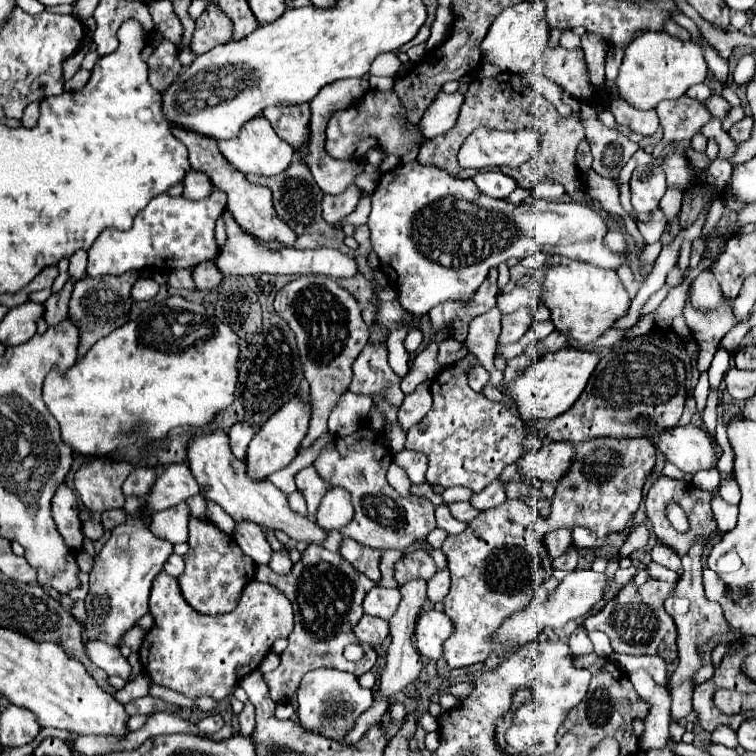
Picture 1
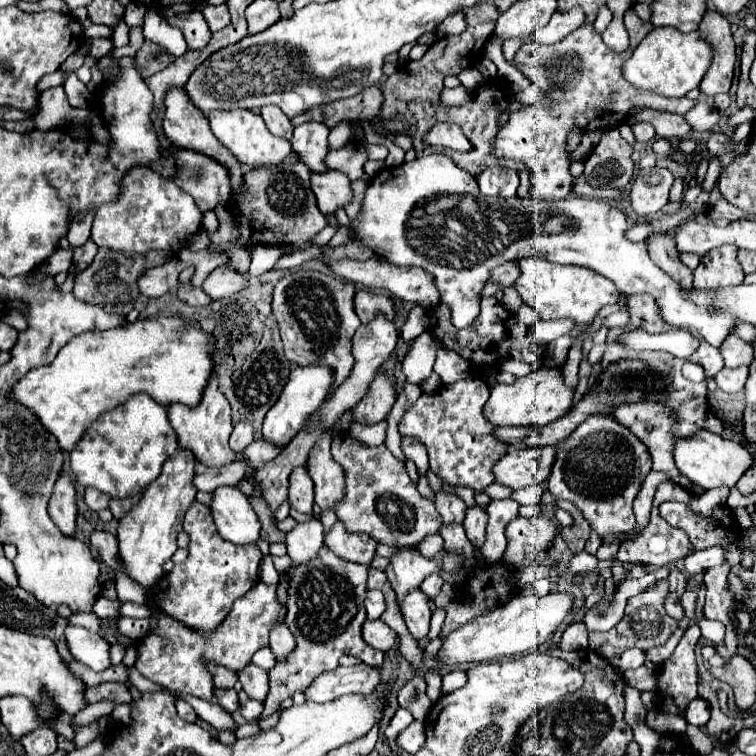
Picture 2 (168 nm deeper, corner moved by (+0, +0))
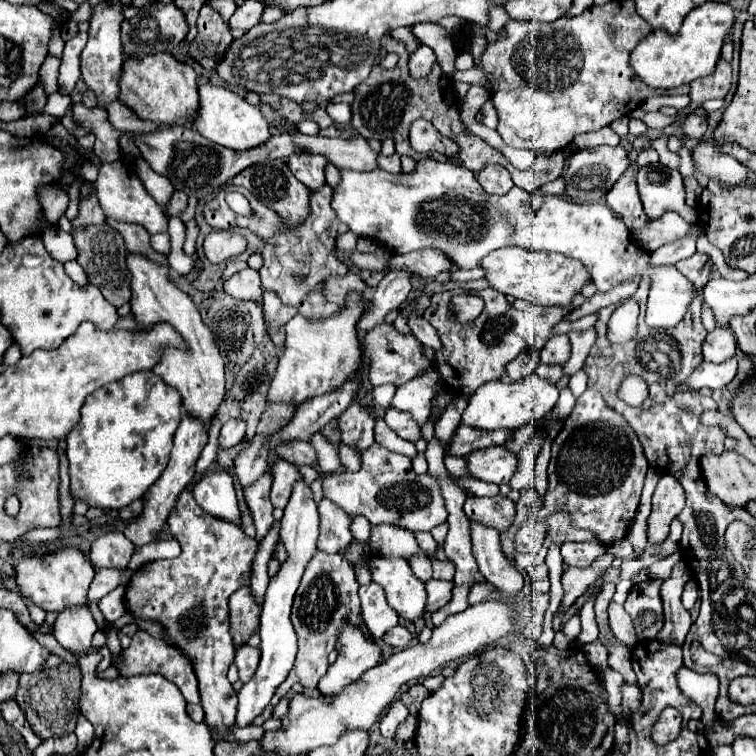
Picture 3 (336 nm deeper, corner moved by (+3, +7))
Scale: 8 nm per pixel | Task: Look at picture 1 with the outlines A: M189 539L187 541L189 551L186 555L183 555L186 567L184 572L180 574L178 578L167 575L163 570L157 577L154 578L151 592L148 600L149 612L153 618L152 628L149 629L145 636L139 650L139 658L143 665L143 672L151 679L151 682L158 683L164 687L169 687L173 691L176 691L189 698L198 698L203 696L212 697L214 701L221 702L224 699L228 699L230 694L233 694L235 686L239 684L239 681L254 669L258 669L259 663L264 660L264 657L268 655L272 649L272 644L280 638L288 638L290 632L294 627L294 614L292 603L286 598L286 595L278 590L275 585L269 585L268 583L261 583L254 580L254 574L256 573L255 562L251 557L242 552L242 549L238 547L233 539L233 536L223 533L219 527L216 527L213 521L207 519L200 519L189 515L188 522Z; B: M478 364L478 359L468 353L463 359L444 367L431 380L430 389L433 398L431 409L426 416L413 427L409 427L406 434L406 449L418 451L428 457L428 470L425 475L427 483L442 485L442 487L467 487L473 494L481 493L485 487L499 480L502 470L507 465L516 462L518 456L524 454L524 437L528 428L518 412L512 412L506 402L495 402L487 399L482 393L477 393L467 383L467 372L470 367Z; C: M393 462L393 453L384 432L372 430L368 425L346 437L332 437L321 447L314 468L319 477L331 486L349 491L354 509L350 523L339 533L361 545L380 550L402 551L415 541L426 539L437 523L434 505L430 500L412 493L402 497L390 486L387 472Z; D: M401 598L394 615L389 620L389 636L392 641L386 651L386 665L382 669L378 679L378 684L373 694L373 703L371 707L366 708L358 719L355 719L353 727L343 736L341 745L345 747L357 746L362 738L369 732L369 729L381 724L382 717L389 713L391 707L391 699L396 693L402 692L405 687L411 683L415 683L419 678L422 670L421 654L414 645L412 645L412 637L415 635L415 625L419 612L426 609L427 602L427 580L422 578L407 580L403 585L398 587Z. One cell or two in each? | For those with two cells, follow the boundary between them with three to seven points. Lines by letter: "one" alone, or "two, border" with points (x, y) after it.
A: two, border (177, 578), (182, 598), (191, 608), (207, 615), (232, 610), (241, 590), (253, 579)
B: one
C: one
D: one

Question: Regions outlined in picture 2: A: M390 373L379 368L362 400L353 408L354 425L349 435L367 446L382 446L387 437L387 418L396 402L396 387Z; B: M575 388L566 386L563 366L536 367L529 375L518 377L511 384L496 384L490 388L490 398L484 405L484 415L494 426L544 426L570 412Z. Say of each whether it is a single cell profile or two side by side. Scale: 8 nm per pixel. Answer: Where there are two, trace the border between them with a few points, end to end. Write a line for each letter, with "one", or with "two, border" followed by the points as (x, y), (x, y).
A: two, border (386, 420), (383, 419), (372, 423), (355, 422)
B: one

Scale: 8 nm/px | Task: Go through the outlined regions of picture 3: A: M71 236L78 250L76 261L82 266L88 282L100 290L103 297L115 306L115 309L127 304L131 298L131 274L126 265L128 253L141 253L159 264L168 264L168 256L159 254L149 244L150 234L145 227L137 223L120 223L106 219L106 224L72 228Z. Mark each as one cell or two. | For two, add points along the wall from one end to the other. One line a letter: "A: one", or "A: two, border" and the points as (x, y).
A: two, border (106, 223), (111, 225), (122, 237), (125, 249), (128, 252)

